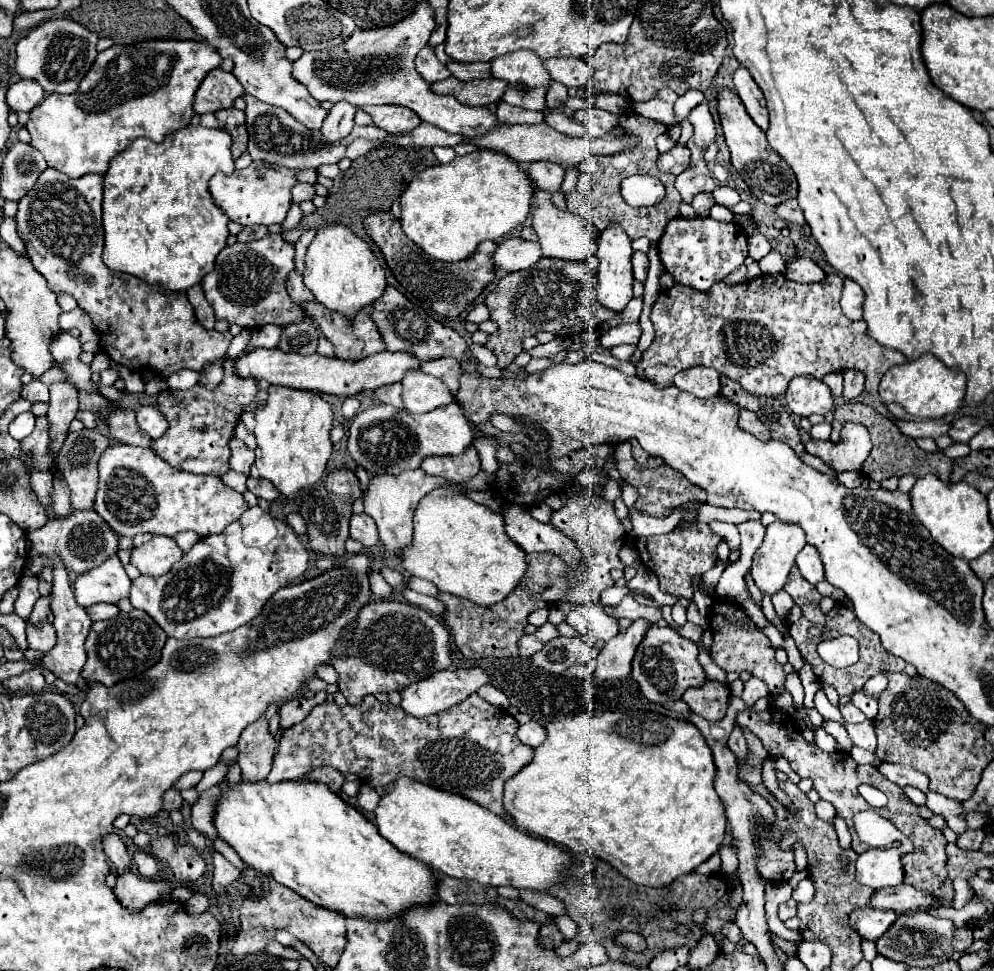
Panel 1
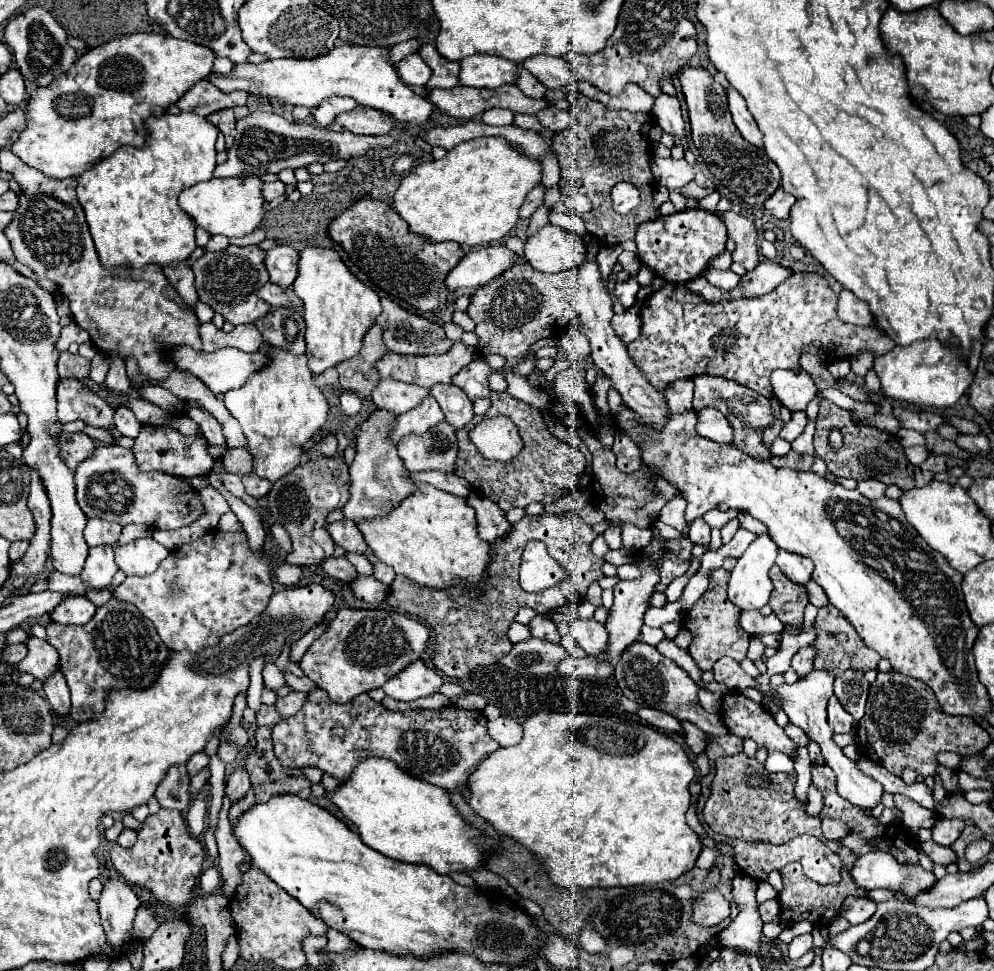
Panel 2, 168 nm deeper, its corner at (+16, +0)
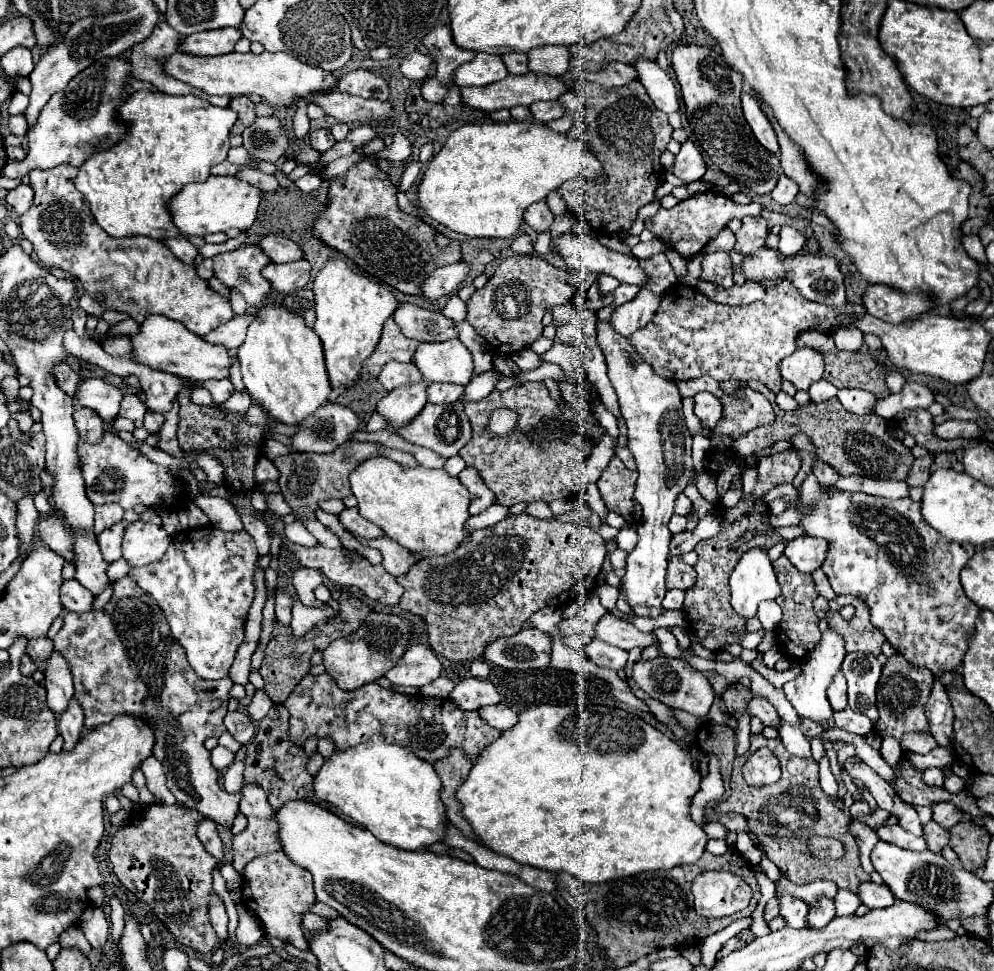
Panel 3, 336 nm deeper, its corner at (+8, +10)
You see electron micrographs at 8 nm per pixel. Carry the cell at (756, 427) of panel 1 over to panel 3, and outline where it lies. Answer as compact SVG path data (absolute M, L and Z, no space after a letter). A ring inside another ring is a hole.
M700 392L694 396L694 414L700 418L702 428L706 428L712 434L718 422L724 418L724 408L714 394Z

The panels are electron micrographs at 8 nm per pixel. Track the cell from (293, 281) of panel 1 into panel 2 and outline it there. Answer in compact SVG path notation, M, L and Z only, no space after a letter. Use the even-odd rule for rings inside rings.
M274 246L266 252L266 270L270 274L270 280L274 284L280 284L282 288L292 286L292 282L298 276L298 252L292 246Z

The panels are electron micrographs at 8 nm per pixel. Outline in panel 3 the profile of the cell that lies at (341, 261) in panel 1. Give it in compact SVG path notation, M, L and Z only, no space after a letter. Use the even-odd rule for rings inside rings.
M328 258L314 278L314 304L316 304L316 324L314 332L320 336L326 356L328 378L332 386L354 384L360 374L362 362L372 354L380 340L382 324L396 310L394 294L356 274L344 260Z

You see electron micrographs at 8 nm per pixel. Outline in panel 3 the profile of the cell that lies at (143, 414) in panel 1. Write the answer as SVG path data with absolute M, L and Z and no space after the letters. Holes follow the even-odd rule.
M128 394L128 398L124 398L120 406L120 416L128 420L142 420L144 414L146 414L146 406L134 394Z

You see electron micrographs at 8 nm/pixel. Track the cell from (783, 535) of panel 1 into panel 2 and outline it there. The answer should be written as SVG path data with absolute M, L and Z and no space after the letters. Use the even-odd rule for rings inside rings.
M768 534L758 536L738 558L728 580L728 600L740 610L760 610L768 604L772 580L768 570L774 566L778 546Z

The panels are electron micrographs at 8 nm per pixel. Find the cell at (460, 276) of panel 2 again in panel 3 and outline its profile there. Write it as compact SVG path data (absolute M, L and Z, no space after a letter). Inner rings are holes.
M464 260L442 266L442 268L436 268L428 276L428 282L424 282L422 296L430 298L430 300L436 300L440 296L452 294L464 282L468 272L470 272L470 262L464 262Z

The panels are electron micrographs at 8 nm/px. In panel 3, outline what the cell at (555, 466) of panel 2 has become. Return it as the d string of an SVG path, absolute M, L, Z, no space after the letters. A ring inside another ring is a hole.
M522 382L504 392L492 392L480 402L464 402L466 416L470 418L474 436L460 450L466 466L478 470L486 486L496 494L496 502L502 506L514 506L518 502L552 502L558 498L574 498L580 494L576 478L586 468L592 444L584 438L578 422L572 420L568 408L560 408L548 394L544 382ZM496 408L512 408L518 412L518 428L506 438L492 436L488 432L488 418Z

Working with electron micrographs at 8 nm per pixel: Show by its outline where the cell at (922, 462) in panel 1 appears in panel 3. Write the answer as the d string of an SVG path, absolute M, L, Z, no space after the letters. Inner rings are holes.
M830 398L820 404L810 404L806 408L796 410L782 410L776 400L772 400L776 406L776 420L766 426L758 426L756 430L748 432L744 438L738 438L734 442L734 450L740 456L750 456L754 452L762 452L766 446L774 444L776 440L792 440L794 434L804 432L812 438L812 442L818 448L818 456L834 466L842 476L850 474L862 474L868 478L894 478L894 480L906 480L910 466L914 462L912 450L906 448L900 440L896 440L886 430L886 420L880 416L856 416L844 410L838 398Z

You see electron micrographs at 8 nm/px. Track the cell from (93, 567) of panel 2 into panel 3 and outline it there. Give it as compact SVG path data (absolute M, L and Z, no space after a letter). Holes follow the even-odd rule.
M114 524L112 528L98 534L98 544L102 544L102 556L106 562L122 558L122 536L124 536L122 524Z

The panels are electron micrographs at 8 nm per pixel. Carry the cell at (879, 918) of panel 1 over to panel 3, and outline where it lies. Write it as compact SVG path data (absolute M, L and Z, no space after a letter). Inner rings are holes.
M864 882L858 886L858 898L868 908L884 908L894 902L894 894L888 890L888 886L878 886L874 882Z

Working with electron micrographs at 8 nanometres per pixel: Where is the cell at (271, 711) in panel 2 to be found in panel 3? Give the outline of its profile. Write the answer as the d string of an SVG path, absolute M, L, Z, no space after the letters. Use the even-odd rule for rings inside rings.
M258 690L258 692L254 694L254 700L252 700L250 706L248 706L248 714L250 714L252 720L262 720L272 706L274 706L274 702L268 698L268 694Z

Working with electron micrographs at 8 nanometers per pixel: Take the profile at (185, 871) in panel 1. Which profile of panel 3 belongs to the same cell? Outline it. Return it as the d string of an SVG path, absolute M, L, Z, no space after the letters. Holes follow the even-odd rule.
M152 804L140 810L136 822L122 826L112 836L110 862L118 880L146 902L184 946L208 954L220 944L208 916L210 900L218 894L212 888L216 858L206 852L196 834L202 820L204 816L188 806Z

